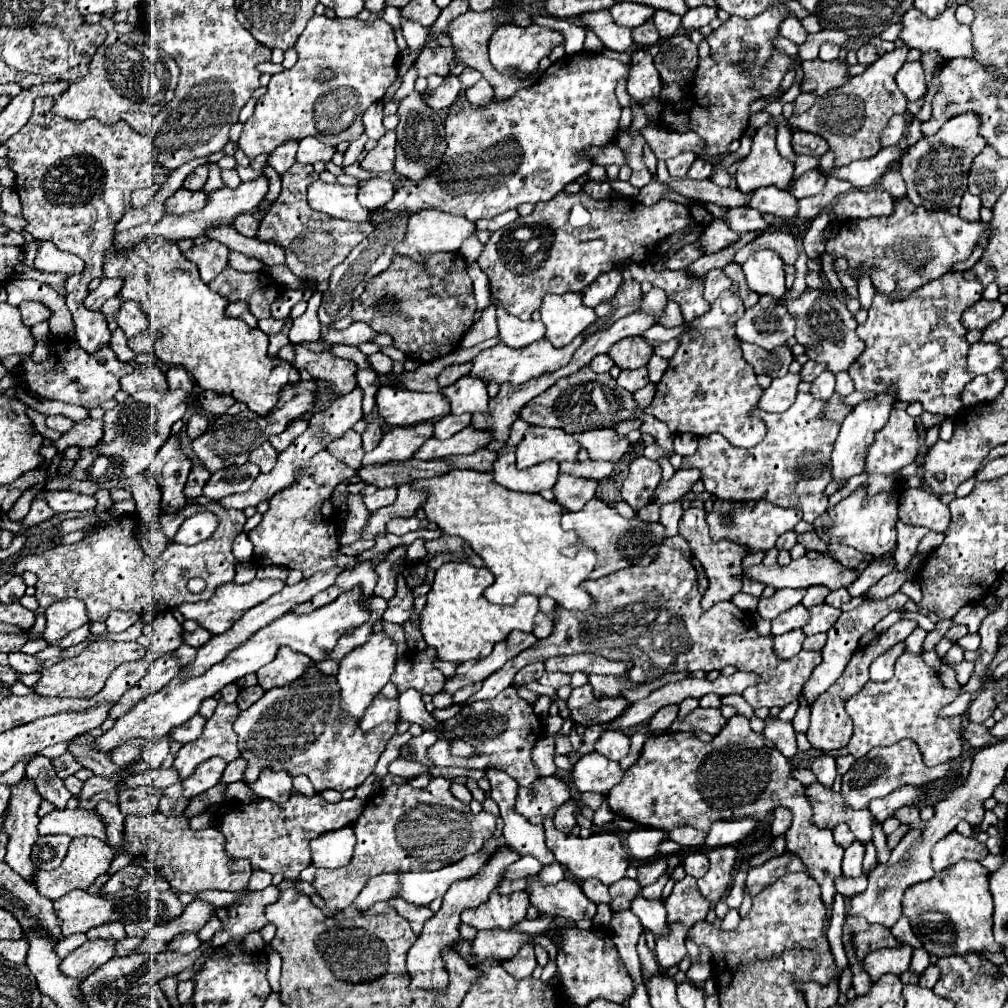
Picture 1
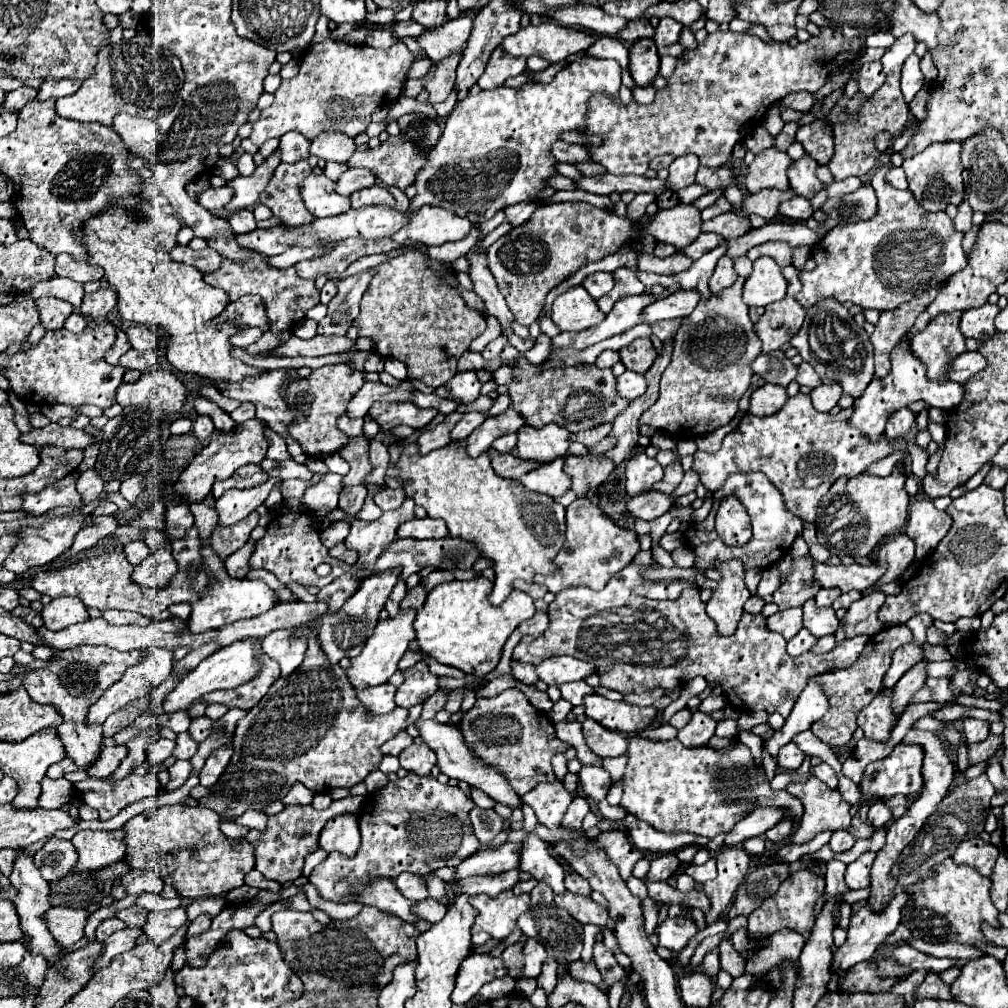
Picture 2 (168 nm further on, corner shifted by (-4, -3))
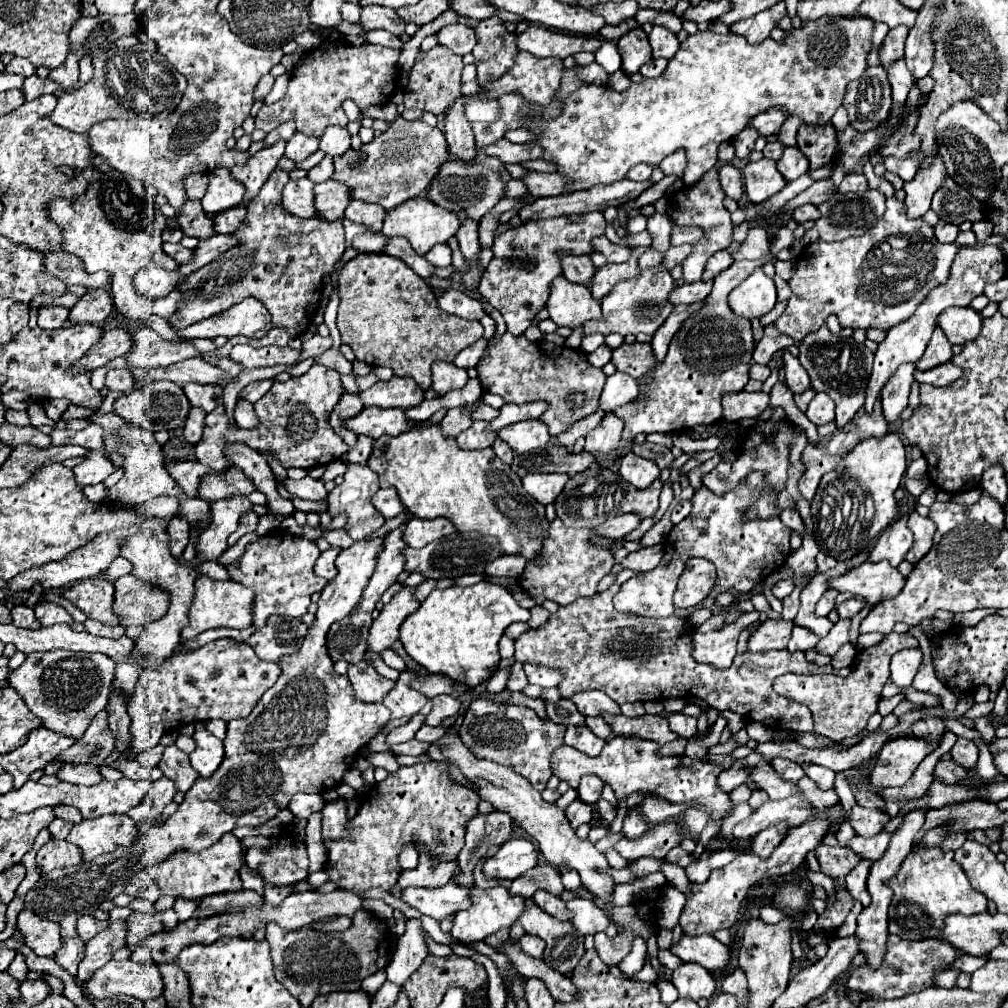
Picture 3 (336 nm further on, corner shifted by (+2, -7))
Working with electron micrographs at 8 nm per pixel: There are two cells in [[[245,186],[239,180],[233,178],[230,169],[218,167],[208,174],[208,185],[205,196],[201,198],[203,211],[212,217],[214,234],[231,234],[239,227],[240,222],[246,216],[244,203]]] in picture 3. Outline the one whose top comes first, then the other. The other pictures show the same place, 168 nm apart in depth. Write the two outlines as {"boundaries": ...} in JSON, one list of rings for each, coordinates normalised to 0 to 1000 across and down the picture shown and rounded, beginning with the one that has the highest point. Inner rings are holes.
{"boundaries":[[[[216,166],[206,173],[206,184],[203,194],[199,196],[201,209],[208,213],[229,207],[242,201],[243,185],[231,177],[228,168]]],[[[243,201],[214,212],[214,214],[210,215],[212,232],[229,232],[229,230],[233,230],[234,225],[237,225],[242,214],[244,214]]]]}

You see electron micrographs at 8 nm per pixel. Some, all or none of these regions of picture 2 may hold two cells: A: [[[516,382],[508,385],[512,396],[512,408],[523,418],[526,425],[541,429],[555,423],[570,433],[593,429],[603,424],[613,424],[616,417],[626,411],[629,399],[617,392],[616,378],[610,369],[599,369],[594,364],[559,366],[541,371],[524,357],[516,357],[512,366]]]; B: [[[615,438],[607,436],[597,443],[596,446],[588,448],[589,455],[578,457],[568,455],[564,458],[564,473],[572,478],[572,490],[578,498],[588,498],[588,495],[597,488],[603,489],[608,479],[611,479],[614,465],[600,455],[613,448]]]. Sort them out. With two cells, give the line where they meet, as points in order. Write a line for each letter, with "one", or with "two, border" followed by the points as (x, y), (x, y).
A: one
B: one

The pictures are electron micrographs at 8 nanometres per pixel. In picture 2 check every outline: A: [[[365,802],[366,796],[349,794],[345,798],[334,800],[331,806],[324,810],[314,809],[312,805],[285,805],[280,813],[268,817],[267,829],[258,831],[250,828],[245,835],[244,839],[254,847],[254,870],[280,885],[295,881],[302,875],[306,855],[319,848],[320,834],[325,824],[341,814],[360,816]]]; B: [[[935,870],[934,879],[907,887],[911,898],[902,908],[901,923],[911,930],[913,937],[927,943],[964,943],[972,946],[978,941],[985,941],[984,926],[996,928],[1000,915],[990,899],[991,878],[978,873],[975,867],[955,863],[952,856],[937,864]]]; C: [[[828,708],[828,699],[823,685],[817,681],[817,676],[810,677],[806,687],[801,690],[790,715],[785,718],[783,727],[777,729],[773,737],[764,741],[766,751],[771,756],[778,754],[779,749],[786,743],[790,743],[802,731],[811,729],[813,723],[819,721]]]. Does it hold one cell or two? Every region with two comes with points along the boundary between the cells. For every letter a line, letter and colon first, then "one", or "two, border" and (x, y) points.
A: one
B: one
C: one

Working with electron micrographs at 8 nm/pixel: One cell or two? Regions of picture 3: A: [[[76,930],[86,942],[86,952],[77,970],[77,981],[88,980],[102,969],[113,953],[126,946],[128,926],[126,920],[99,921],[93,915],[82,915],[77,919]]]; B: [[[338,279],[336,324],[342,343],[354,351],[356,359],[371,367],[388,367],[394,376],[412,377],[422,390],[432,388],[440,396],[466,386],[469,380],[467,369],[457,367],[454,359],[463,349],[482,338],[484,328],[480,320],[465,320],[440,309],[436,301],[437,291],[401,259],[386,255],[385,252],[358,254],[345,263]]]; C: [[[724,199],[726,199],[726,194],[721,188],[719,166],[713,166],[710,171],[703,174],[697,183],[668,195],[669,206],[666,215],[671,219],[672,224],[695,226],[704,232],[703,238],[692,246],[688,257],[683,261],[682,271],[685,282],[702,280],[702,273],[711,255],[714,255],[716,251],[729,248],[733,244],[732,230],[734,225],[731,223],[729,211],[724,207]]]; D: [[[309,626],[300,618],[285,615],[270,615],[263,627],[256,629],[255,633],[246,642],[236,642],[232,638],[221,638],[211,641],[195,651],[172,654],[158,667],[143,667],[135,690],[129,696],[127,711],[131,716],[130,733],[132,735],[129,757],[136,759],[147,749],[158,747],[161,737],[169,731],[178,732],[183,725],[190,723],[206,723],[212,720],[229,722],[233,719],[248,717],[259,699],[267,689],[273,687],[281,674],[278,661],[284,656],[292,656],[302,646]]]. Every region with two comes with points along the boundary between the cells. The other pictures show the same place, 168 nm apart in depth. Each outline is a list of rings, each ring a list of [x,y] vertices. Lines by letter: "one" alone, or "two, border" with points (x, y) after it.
A: two, border (110, 921), (103, 930), (97, 932), (86, 942)
B: two, border (453, 362), (439, 359), (430, 365), (432, 387)
C: one
D: two, border (247, 642), (260, 658), (277, 663)

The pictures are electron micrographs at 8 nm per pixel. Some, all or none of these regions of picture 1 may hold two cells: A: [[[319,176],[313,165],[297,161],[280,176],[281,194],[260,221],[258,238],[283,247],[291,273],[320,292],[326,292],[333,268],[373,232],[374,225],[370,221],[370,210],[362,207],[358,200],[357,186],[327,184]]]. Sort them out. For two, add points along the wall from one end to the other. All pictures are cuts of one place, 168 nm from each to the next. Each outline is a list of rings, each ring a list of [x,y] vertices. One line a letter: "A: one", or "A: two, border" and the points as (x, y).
A: two, border (319, 179), (313, 181), (305, 192), (306, 201), (314, 209), (333, 218), (369, 221)

